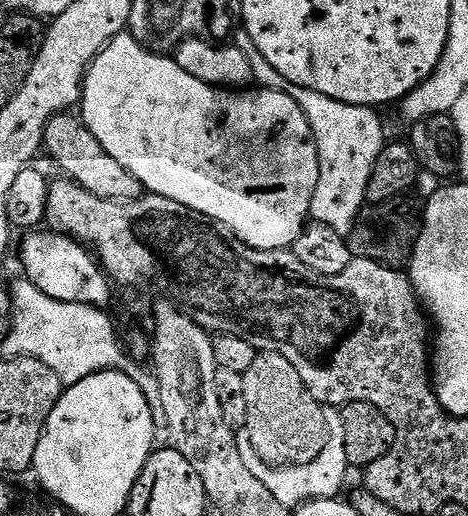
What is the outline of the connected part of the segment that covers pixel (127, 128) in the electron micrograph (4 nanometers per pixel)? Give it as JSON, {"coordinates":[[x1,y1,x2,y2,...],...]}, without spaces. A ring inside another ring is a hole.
{"coordinates":[[125,32,117,36,112,43,92,61,92,67,84,78,84,88,80,91,78,114,89,132,106,148,118,164,122,164,133,176,140,181,141,187,149,194,166,196,166,200,174,200,178,204,186,204,199,214,205,214,220,222,225,228,231,230,233,236,242,240,255,250,287,250,298,240,304,231,306,223,312,213,314,188,318,188,318,148,312,135,310,124,298,108,298,104,285,92,285,90,265,90,263,88,221,88,211,86,186,72,177,64,175,57,165,56,160,52,147,50,132,38,131,33]]}

